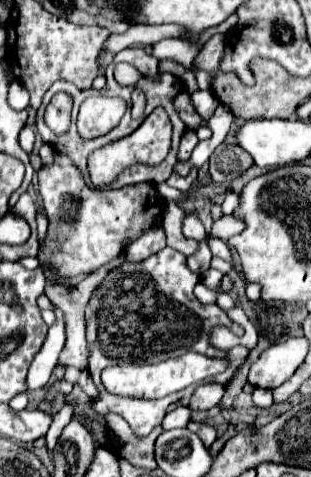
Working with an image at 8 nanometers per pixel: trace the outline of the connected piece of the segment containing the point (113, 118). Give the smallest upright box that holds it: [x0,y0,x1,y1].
[77,97,127,139]

